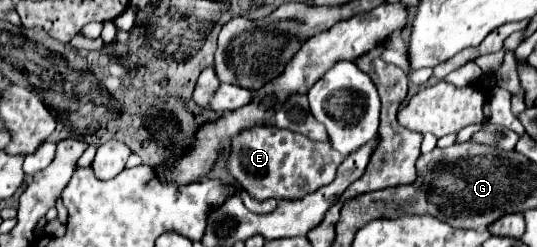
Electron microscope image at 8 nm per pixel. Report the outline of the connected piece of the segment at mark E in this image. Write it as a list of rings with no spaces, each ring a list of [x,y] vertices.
[[[275,125],[253,127],[237,135],[231,143],[229,171],[237,185],[249,191],[255,199],[297,199],[303,193],[315,191],[329,185],[335,177],[335,169],[345,157],[337,153],[331,143],[317,143],[293,133],[289,129],[279,129]]]

